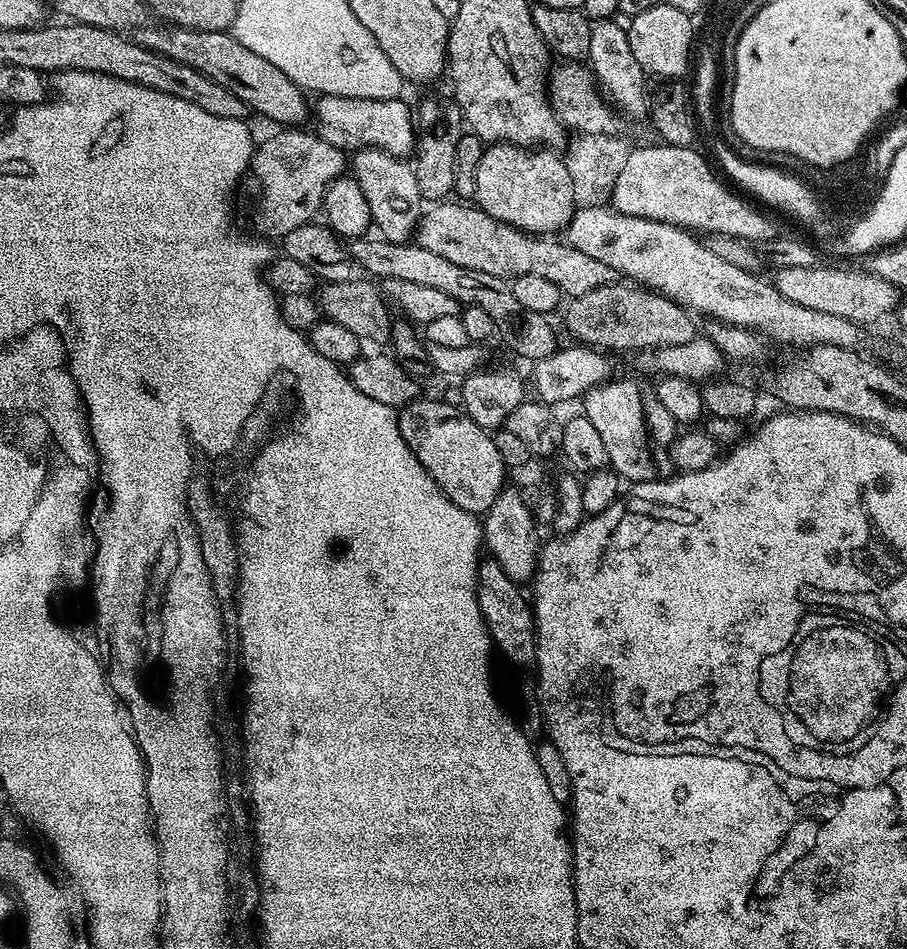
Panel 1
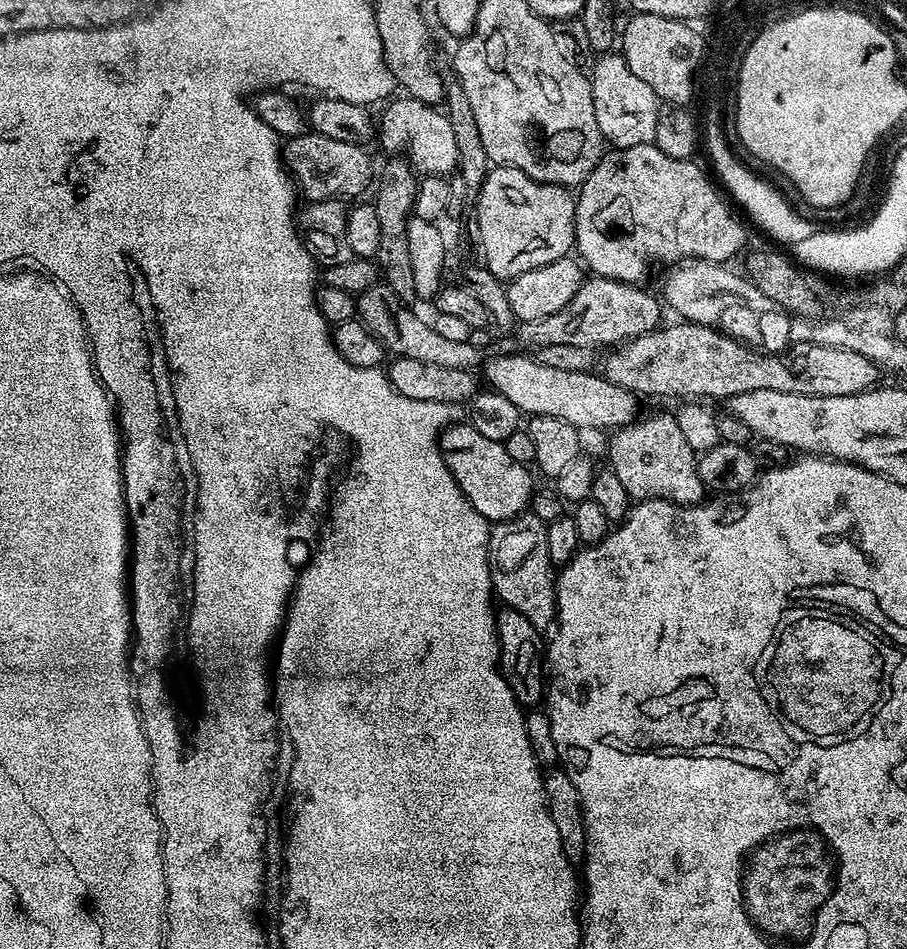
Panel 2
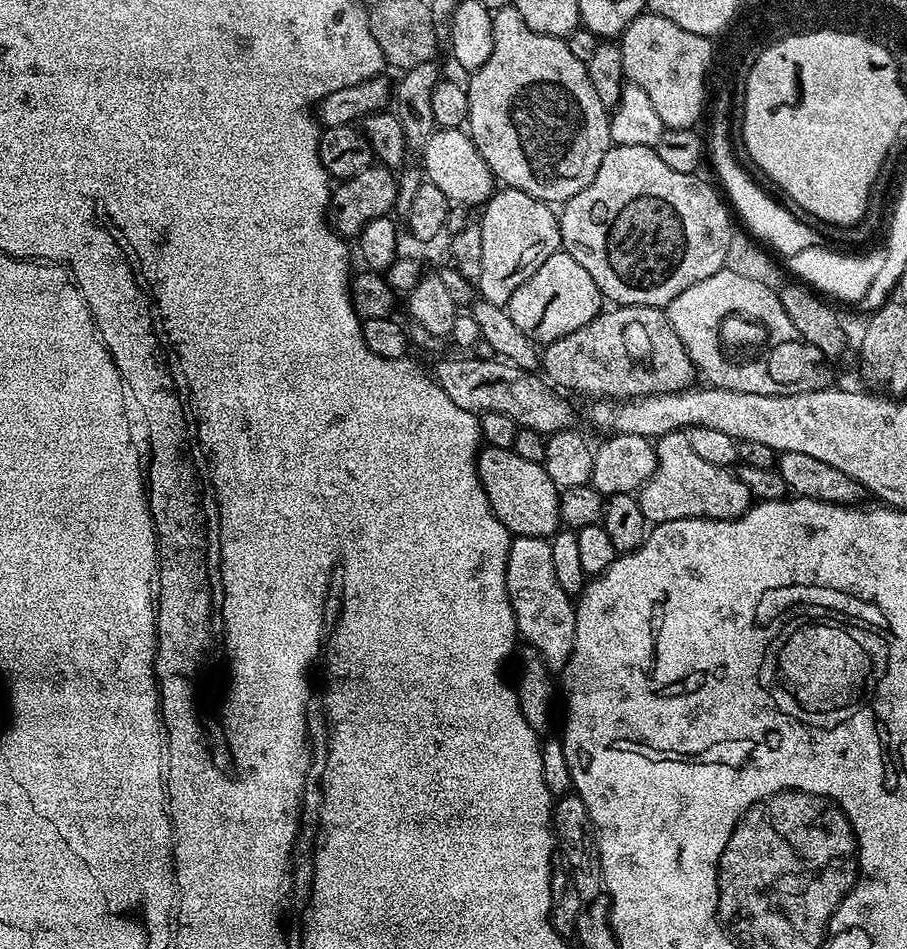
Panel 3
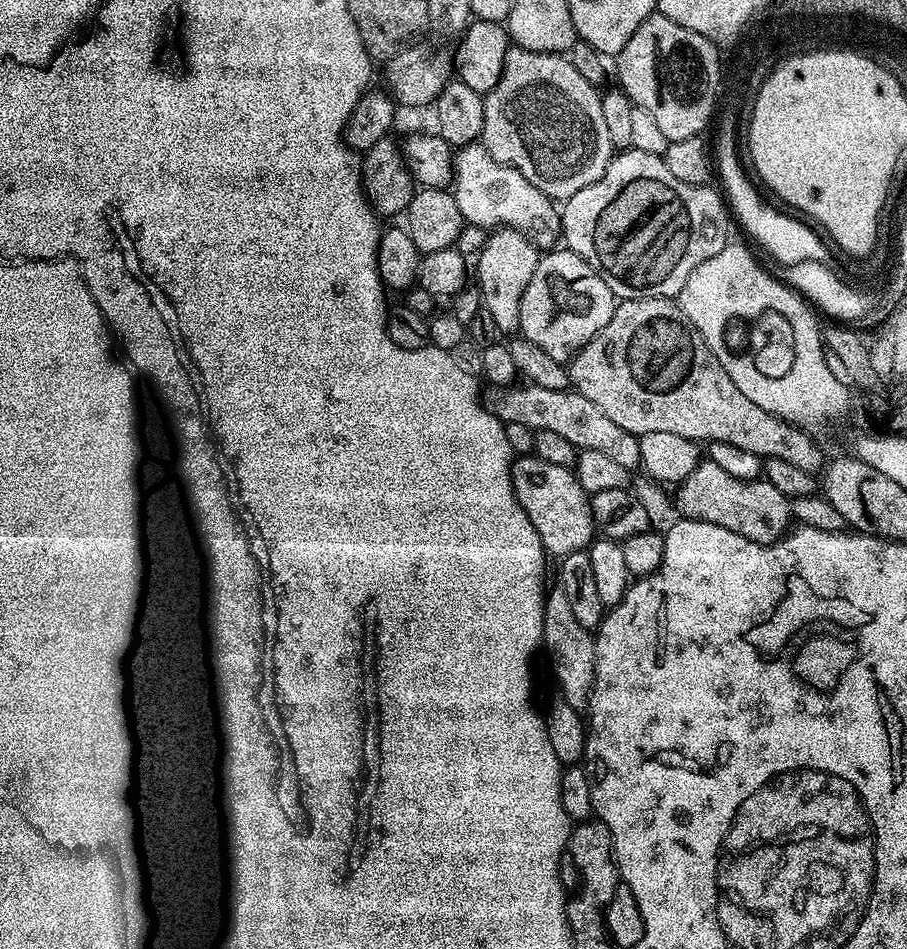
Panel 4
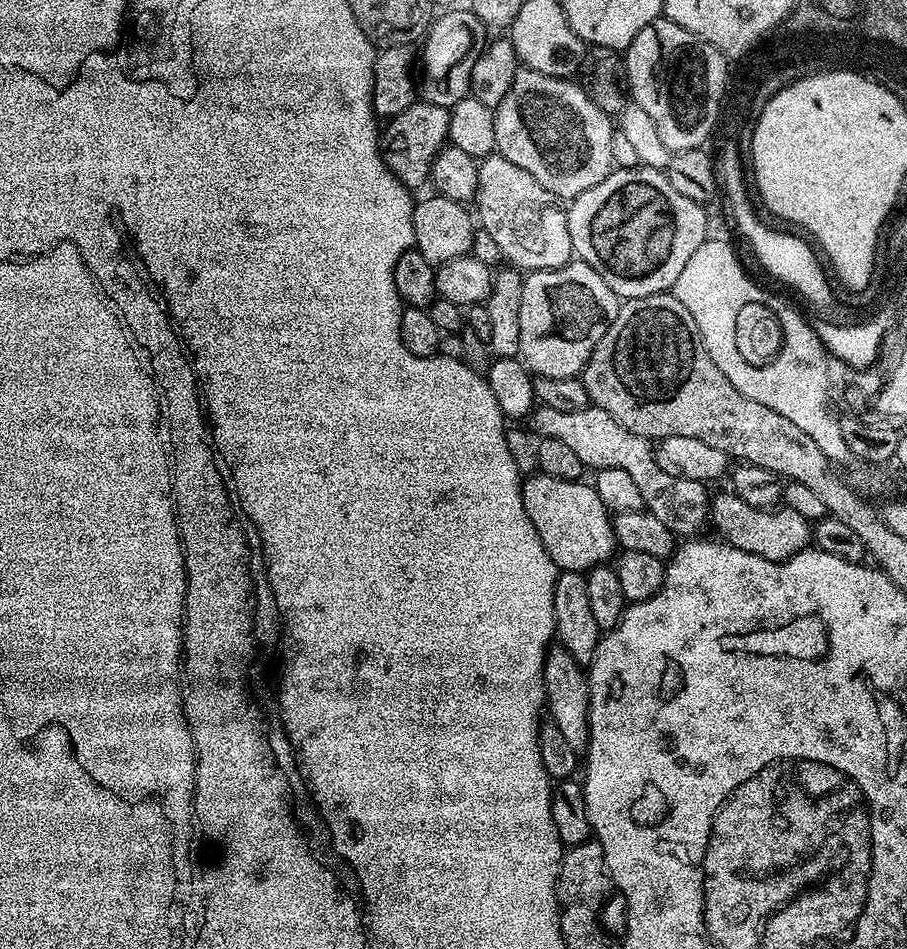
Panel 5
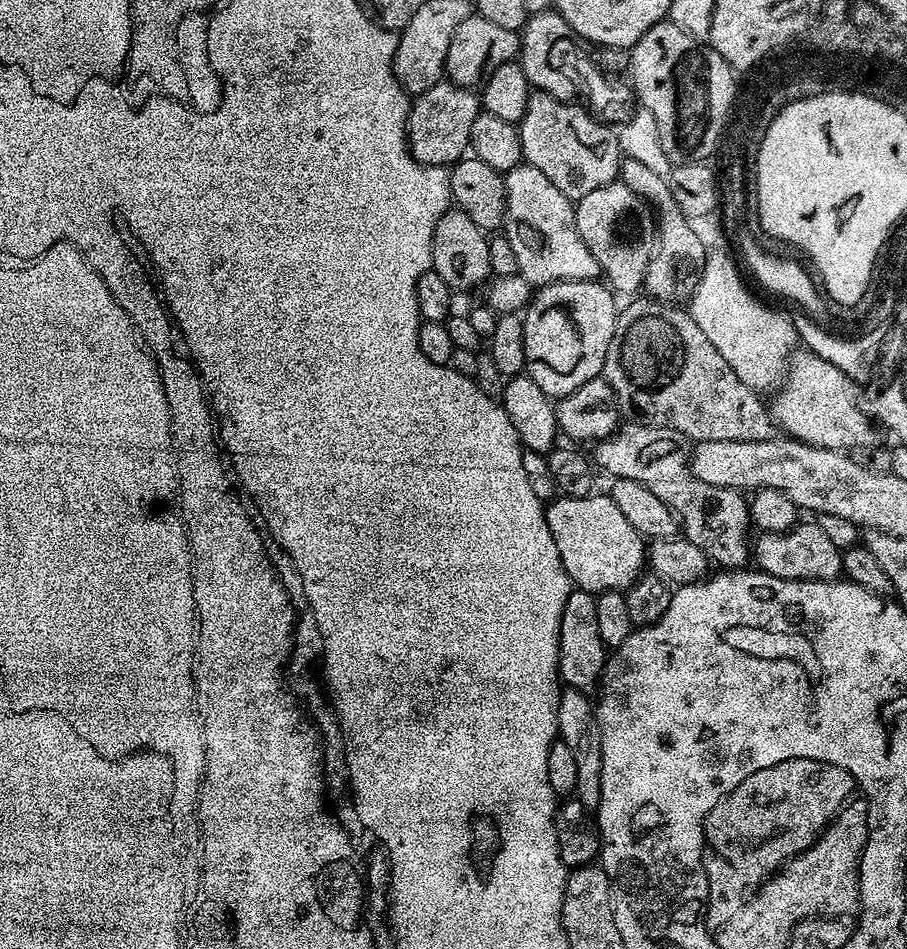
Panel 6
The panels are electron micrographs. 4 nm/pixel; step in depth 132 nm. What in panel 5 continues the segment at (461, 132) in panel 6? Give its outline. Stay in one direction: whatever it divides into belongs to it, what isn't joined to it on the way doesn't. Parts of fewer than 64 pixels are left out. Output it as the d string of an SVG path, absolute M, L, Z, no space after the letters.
M417 102L402 110L402 114L391 117L387 121L388 129L382 132L382 155L384 164L398 179L407 184L409 189L416 190L420 180L427 181L432 171L434 158L449 143L450 130L449 109Z

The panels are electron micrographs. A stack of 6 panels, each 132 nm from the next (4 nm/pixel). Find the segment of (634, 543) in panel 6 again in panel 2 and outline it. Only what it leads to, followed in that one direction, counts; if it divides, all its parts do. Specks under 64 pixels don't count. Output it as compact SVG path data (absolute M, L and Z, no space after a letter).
M457 422L440 433L440 452L450 474L458 482L462 494L489 522L509 520L519 516L531 505L534 493L529 465L514 462L506 454L503 443L486 438L470 422Z

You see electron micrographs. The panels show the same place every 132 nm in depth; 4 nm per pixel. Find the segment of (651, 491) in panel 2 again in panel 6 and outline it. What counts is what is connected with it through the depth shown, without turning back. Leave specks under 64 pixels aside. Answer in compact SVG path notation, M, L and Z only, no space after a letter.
M797 522L788 532L760 532L751 545L755 567L774 578L787 580L835 580L844 571L841 549L826 538L822 526L814 522Z

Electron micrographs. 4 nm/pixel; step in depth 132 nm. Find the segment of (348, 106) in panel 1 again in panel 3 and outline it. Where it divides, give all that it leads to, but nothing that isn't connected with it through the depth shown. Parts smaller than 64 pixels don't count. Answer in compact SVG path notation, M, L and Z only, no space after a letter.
M440 128L434 131L422 149L422 156L422 172L427 183L438 186L438 190L442 190L442 194L446 194L453 205L487 205L494 191L494 177L467 131L460 128Z

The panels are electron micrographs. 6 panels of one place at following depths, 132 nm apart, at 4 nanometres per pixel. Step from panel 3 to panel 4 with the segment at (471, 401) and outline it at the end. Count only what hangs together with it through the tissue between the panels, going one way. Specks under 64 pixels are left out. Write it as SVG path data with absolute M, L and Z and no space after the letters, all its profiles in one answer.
M521 383L519 386L504 386L490 403L490 411L504 421L521 423L534 433L549 432L558 434L558 438L566 438L578 450L599 450L614 458L622 467L635 469L640 463L640 442L632 433L622 430L612 419L606 418L590 398L586 398L578 390L562 392L560 390L542 390L537 384Z

